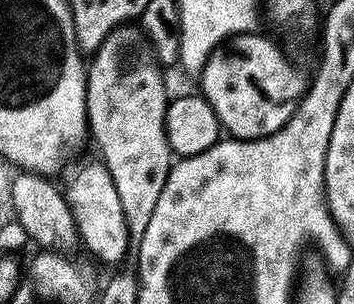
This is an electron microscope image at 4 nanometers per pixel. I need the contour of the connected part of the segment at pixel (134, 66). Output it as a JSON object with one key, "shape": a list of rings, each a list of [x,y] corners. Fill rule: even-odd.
{"shape":[[[139,26],[114,28],[91,59],[86,71],[90,139],[96,142],[99,158],[114,181],[114,189],[118,189],[122,217],[126,217],[128,242],[138,245],[142,233],[146,233],[146,225],[150,225],[154,205],[162,194],[162,185],[166,185],[166,177],[174,162],[166,137],[166,109],[170,94],[160,72],[162,64]]]}

